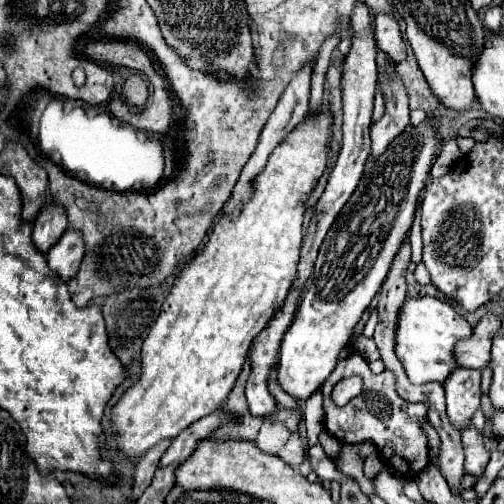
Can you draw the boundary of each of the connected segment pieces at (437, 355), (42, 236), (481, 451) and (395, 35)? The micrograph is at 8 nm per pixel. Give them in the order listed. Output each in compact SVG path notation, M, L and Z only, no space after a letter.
M424 296L406 300L400 310L400 324L396 332L396 356L404 364L406 374L412 384L444 384L448 376L458 368L454 346L460 340L472 338L472 326L462 314L458 314L452 304Z
M48 202L48 206L34 220L34 228L32 228L34 246L42 254L48 254L52 244L56 244L62 238L64 230L68 230L68 222L66 222L64 210L56 208L52 202Z
M468 428L468 432L462 432L462 446L464 446L464 452L466 452L464 472L478 480L482 476L482 472L486 470L490 454L484 448L482 436L478 434L476 428Z
M384 14L376 16L374 34L376 34L378 48L382 48L396 64L406 60L406 46L404 46L404 40L400 36L398 22L394 18L388 18Z

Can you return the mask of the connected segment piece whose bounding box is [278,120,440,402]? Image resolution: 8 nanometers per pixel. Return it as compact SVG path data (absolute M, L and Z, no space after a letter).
M424 120L418 126L408 126L404 136L380 160L366 164L356 192L340 210L340 216L336 216L318 250L314 272L280 346L278 384L294 400L308 400L336 368L340 350L348 344L356 322L380 290L400 240L412 226L416 198L426 186L438 148L432 122Z

